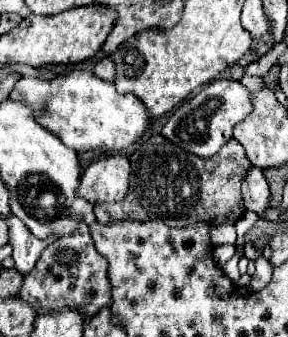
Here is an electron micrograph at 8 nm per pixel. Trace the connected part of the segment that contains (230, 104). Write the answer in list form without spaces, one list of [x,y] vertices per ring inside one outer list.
[[[217,79],[203,87],[195,97],[185,101],[181,107],[177,107],[171,113],[171,119],[167,119],[167,123],[163,125],[161,135],[167,137],[167,141],[187,149],[197,157],[211,157],[221,149],[221,145],[225,145],[231,139],[233,127],[239,121],[243,121],[249,113],[251,113],[249,91],[239,81]]]

